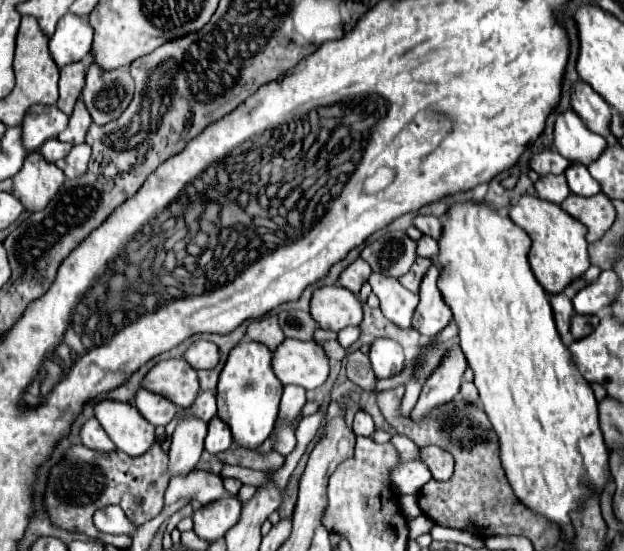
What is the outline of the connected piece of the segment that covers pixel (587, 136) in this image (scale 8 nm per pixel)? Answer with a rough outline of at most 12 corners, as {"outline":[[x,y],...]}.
{"outline":[[574,111],[556,121],[554,147],[588,167],[606,151]]}

